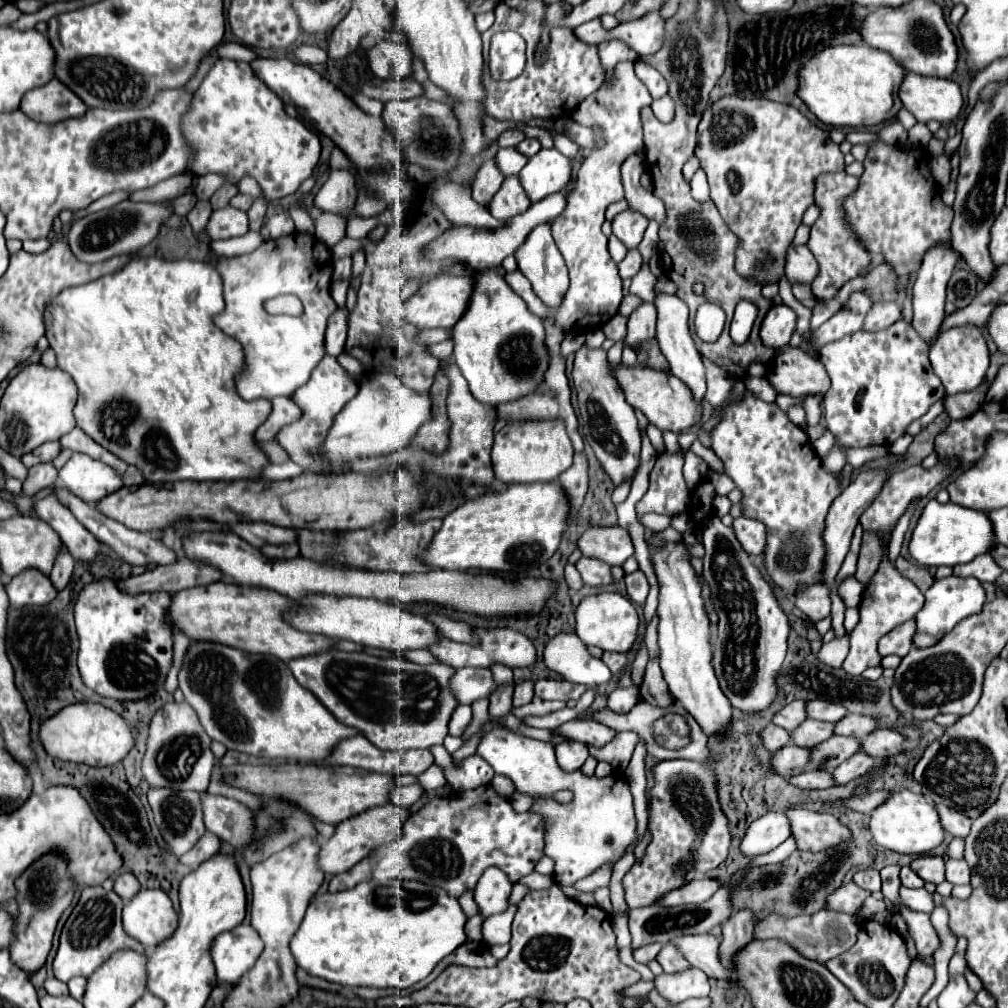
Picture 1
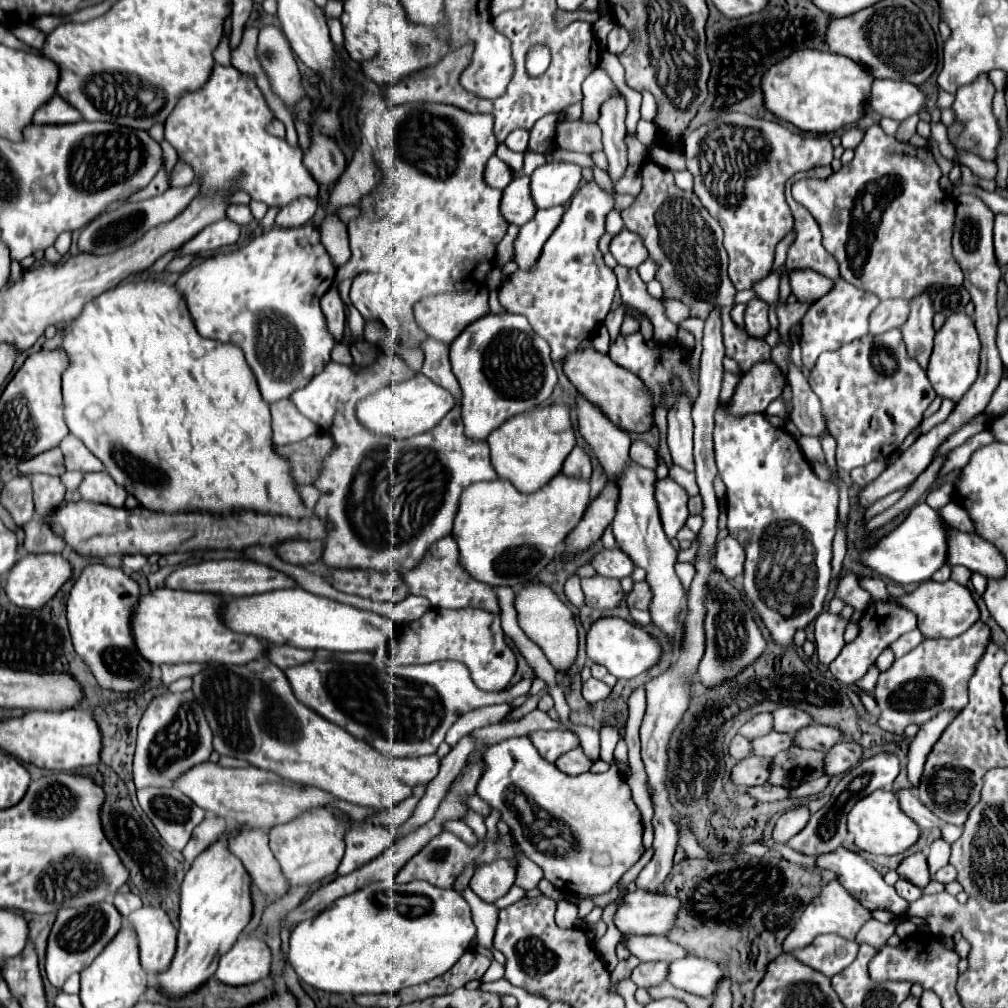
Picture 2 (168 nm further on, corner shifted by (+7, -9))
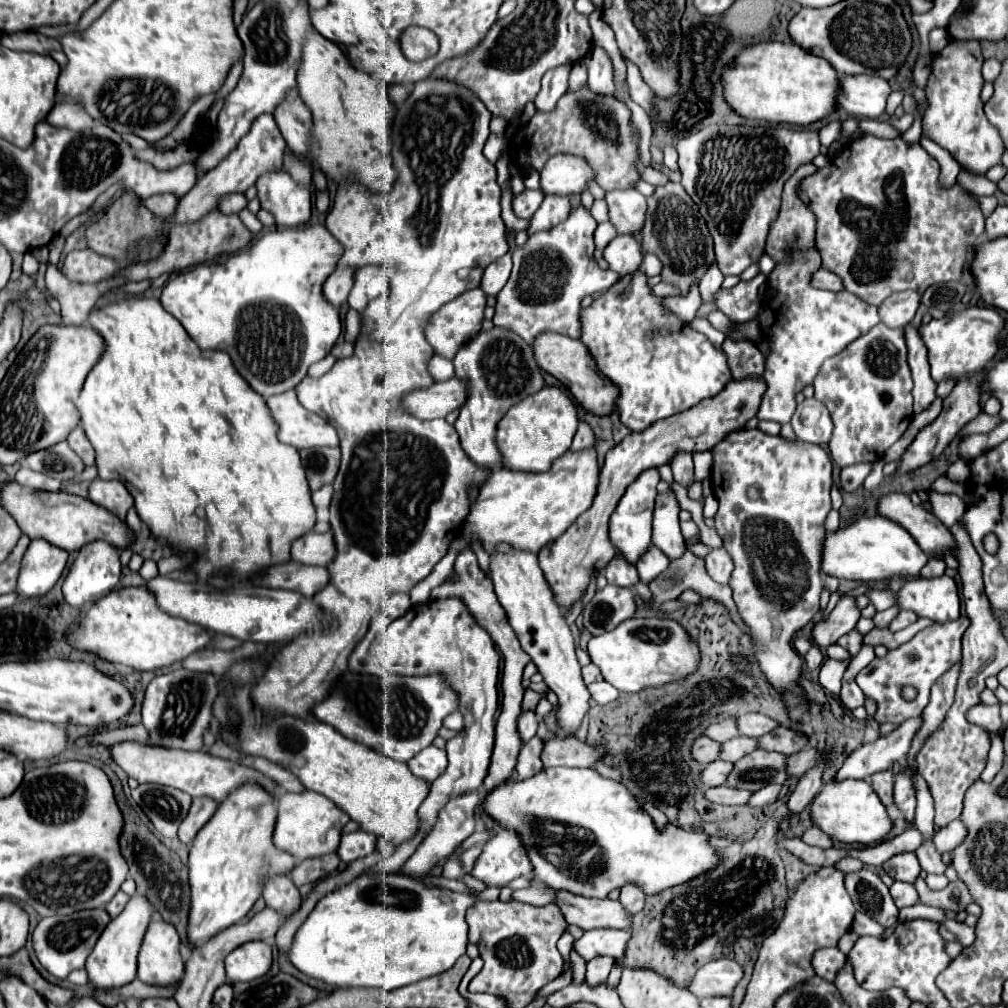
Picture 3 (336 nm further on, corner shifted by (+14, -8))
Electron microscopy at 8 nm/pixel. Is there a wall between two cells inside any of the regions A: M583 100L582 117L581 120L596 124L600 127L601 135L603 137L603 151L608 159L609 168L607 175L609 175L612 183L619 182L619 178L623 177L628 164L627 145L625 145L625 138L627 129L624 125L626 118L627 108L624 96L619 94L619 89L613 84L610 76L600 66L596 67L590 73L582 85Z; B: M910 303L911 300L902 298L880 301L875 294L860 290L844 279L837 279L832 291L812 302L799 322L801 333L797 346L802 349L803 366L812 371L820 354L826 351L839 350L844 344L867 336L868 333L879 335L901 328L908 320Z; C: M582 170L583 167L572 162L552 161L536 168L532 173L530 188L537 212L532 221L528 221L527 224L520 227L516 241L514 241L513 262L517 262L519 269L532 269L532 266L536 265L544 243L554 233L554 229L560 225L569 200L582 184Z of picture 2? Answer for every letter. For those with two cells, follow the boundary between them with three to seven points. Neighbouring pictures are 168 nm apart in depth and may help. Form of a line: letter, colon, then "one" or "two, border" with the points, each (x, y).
A: two, border (618, 94), (611, 95), (599, 107), (596, 123)
B: two, border (880, 301), (869, 316), (869, 332)
C: two, border (565, 206), (558, 204), (537, 209)

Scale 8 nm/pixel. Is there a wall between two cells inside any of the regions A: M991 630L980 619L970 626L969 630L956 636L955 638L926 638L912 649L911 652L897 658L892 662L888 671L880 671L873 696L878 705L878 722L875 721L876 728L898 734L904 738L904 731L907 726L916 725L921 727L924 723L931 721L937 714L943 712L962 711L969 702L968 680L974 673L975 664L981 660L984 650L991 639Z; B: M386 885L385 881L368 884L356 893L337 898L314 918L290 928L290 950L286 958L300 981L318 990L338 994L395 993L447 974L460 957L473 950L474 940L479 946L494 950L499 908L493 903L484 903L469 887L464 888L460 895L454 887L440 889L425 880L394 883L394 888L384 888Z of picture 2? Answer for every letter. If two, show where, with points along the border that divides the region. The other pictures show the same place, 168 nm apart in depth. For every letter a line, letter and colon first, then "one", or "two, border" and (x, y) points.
A: one
B: two, border (461, 894), (471, 911), (477, 939)

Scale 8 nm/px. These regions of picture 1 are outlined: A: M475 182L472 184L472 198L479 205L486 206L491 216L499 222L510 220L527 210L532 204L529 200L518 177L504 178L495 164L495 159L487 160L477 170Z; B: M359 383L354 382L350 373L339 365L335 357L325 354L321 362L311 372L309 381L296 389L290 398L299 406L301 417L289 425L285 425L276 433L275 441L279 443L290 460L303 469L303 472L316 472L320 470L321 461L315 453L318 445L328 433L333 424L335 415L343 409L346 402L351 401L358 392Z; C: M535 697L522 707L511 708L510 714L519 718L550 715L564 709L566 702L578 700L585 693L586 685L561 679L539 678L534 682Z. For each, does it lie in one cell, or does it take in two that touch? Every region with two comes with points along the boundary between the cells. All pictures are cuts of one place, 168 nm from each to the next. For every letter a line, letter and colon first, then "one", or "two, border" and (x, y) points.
A: two, border (504, 178), (500, 187), (490, 198), (487, 206)
B: one
C: two, border (535, 696), (550, 699), (565, 702)

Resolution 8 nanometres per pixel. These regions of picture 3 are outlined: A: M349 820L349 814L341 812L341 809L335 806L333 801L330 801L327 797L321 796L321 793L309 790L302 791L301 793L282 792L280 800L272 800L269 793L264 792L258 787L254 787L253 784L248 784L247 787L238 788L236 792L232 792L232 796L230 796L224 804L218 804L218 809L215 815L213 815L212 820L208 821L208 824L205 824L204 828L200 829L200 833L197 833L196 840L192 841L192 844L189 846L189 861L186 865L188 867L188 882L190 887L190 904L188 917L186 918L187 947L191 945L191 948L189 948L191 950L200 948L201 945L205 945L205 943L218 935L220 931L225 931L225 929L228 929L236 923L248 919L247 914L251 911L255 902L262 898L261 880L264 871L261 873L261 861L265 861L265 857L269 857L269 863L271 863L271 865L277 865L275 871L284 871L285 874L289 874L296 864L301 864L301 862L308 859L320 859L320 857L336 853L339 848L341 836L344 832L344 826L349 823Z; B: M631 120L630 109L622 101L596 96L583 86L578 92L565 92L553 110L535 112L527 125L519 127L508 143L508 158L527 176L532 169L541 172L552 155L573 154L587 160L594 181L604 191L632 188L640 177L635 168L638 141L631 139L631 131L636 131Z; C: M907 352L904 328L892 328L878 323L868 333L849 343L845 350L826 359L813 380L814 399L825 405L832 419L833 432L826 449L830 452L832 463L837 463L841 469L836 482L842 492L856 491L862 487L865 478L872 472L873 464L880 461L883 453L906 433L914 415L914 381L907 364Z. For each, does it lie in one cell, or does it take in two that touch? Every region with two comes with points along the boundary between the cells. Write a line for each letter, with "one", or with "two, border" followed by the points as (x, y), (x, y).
A: two, border (276, 800), (272, 844), (279, 851), (291, 855), (296, 863)
B: one
C: two, border (872, 464), (870, 462), (857, 462), (844, 466), (841, 469)

